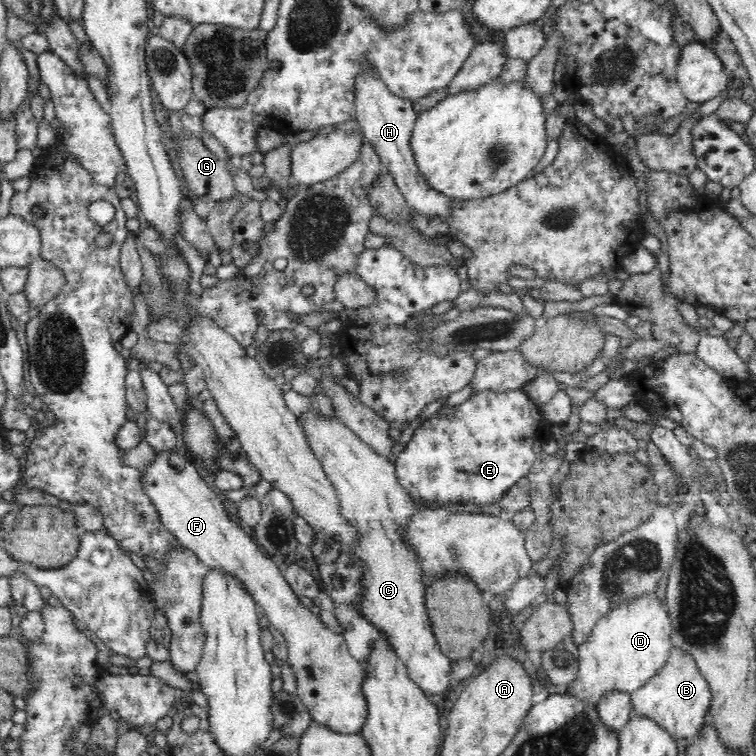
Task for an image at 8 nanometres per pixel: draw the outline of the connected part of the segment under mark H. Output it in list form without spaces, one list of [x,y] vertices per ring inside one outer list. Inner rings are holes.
[[[364,61],[359,67],[354,79],[355,110],[358,124],[374,150],[379,154],[381,165],[393,176],[400,192],[404,195],[407,204],[414,210],[425,215],[440,215],[446,220],[449,215],[449,200],[444,193],[430,186],[426,177],[422,175],[420,165],[416,161],[412,149],[412,134],[419,112],[415,110],[412,101],[398,96],[386,85],[376,65]]]

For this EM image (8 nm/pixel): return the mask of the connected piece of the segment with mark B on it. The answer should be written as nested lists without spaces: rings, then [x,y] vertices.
[[[673,647],[666,664],[641,687],[632,693],[632,710],[654,718],[673,734],[675,739],[695,739],[706,724],[712,706],[712,689],[708,679],[702,675],[694,656],[682,647]]]

